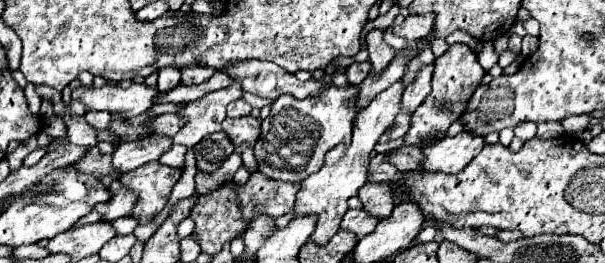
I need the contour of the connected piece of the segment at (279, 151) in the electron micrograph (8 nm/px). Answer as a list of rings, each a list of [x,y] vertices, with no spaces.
[[[347,84],[345,88],[325,88],[319,96],[307,100],[295,100],[293,96],[281,96],[273,102],[271,114],[261,122],[261,136],[255,144],[257,168],[267,178],[281,182],[303,182],[309,174],[317,172],[323,164],[323,156],[337,144],[351,142],[351,124],[355,118],[355,100],[357,90]]]

